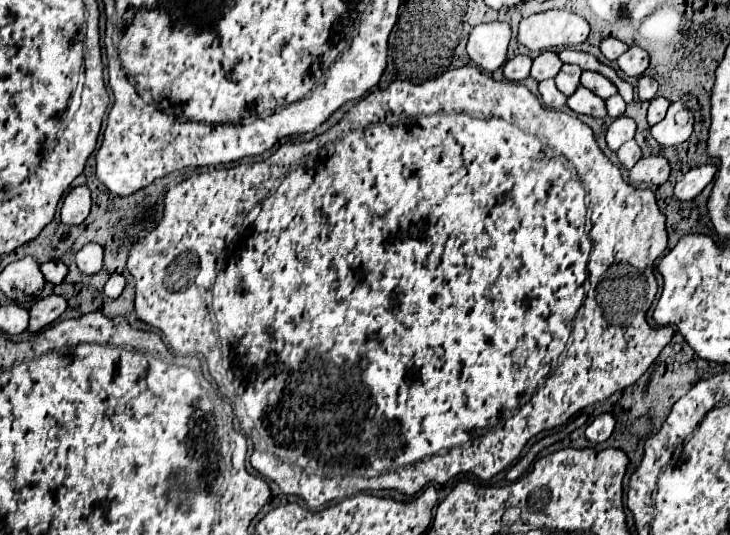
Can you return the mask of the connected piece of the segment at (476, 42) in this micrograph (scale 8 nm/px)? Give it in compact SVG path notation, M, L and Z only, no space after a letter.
M482 23L470 33L468 55L484 71L496 71L506 63L510 37L512 31L508 23Z

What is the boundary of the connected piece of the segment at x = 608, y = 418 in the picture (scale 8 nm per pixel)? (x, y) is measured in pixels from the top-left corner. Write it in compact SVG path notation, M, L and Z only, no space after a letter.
M602 413L602 415L598 415L598 417L586 427L586 437L588 437L592 443L602 443L602 441L606 441L606 439L612 435L614 425L616 425L616 419L614 419L610 413Z

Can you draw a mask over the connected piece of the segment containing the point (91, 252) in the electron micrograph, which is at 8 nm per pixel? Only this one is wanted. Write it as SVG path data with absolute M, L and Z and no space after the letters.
M96 243L84 245L76 253L76 265L84 275L96 275L104 265L104 249Z

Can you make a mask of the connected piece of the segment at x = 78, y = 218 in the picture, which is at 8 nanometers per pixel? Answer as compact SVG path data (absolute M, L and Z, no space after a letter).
M86 185L74 187L74 189L64 197L64 203L62 203L62 209L60 209L62 223L64 223L64 225L80 225L80 223L88 217L90 205L92 205L90 189L88 189Z

